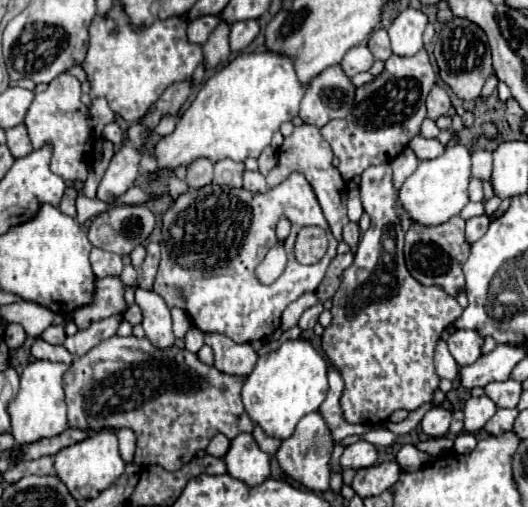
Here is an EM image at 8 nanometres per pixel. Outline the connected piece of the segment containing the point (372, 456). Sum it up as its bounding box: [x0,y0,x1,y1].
[340,441,378,469]

